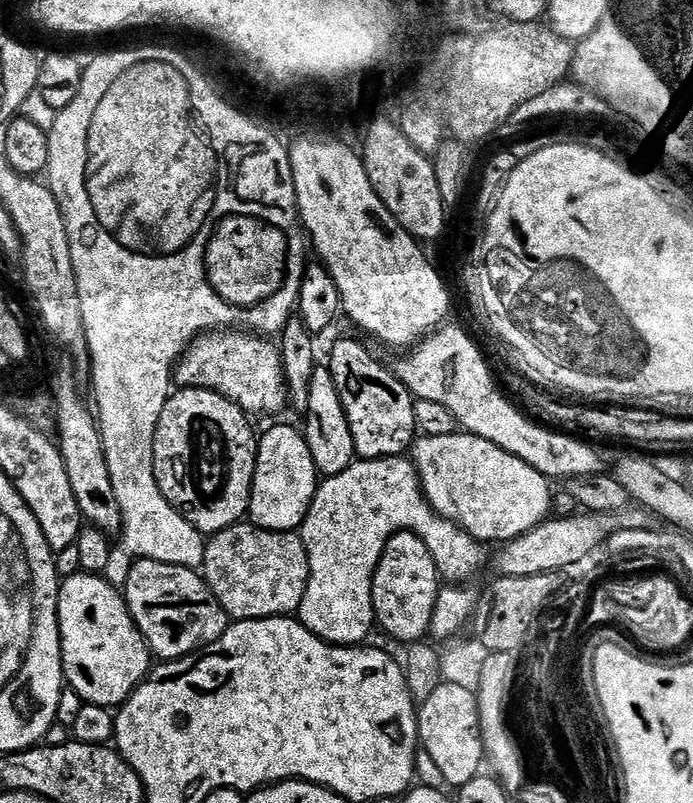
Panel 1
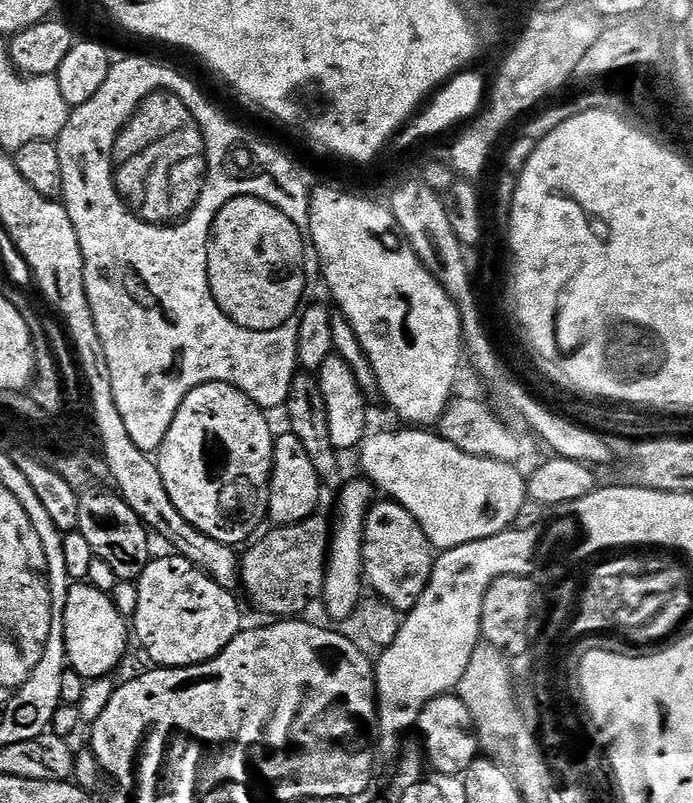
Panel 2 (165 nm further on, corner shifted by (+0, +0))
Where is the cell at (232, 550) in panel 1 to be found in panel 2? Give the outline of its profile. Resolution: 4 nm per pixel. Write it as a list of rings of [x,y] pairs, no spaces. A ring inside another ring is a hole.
[[[313,514],[300,524],[285,524],[265,531],[259,538],[253,539],[247,545],[240,561],[241,583],[243,591],[248,591],[248,596],[264,612],[269,612],[272,618],[296,618],[321,599],[324,591],[324,571],[328,569],[328,549],[330,547],[330,524]]]

